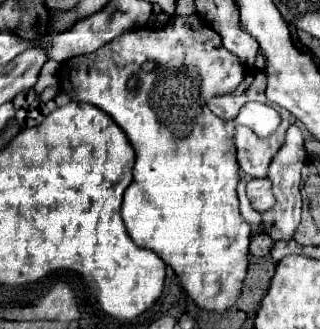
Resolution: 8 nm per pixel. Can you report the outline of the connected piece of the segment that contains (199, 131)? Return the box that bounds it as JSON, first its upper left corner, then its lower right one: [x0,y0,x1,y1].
[61,16,279,312]

